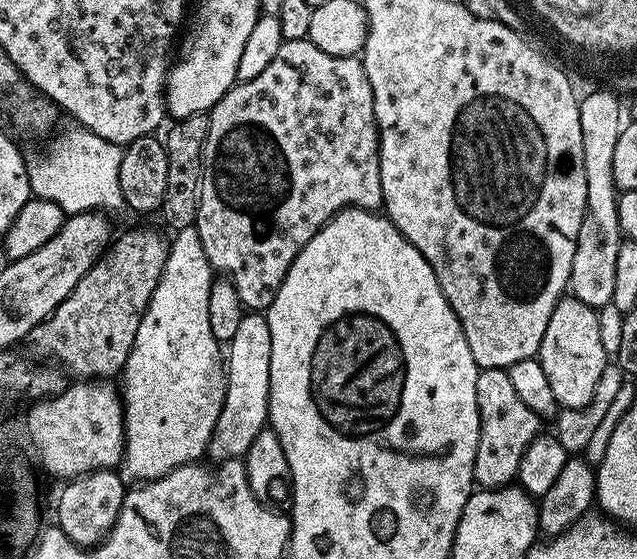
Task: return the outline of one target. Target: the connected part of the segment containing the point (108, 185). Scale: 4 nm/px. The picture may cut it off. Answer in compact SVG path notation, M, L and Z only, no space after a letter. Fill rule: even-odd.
M79 124L73 127L73 130L64 130L57 136L56 143L49 148L45 158L27 159L28 179L33 195L58 204L58 208L62 208L68 216L81 214L83 210L113 212L121 209L124 197L120 191L118 172L123 149L110 140L102 140L102 136L85 130Z

